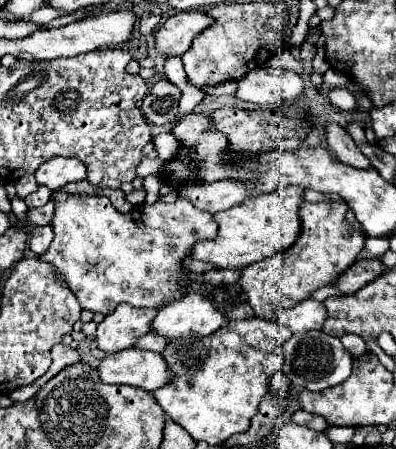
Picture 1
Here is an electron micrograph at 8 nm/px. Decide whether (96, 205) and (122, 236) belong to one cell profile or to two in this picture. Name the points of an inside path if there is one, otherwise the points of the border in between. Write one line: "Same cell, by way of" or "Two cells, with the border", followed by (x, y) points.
Same cell, by way of (114, 241)

